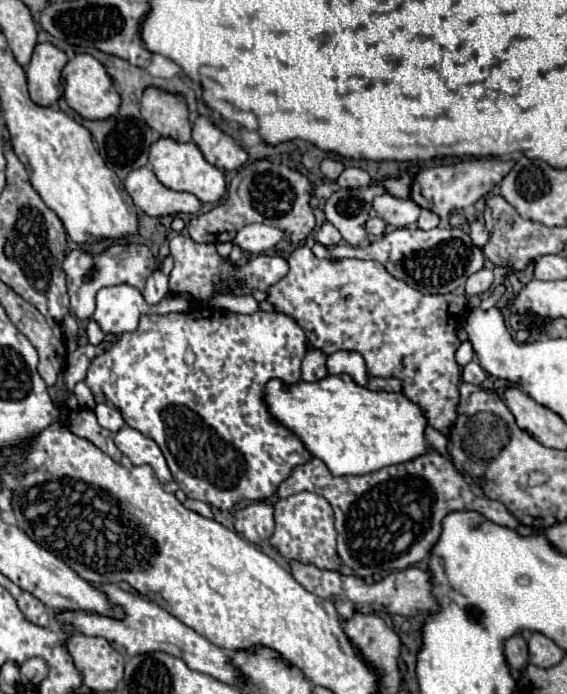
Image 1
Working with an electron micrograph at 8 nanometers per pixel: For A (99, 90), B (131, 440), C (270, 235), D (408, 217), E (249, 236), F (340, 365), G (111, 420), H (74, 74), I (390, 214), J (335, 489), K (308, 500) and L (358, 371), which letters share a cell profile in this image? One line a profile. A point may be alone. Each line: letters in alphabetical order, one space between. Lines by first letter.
A H
B
C E
D I
F L
G
J
K

